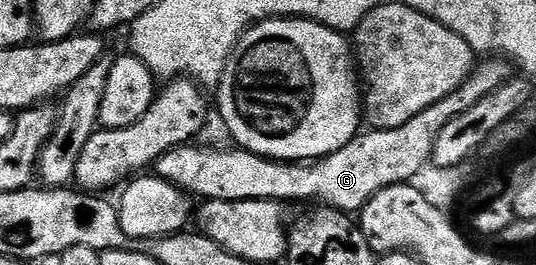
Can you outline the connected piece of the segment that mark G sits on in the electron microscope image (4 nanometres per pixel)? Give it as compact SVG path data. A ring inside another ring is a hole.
M499 56L488 57L480 61L463 84L449 96L445 96L445 100L437 100L437 104L413 116L413 120L401 124L401 128L372 129L367 132L371 134L357 136L352 142L345 144L345 148L310 164L281 162L238 148L214 150L211 146L188 144L174 146L169 152L162 154L155 161L153 170L158 177L184 194L199 200L261 200L280 204L315 201L315 204L322 204L327 208L358 212L377 192L415 180L426 168L427 162L429 166L432 161L435 141L441 128L445 128L445 124L449 124L453 116L469 112L469 108L473 108L477 100L501 88L512 74L513 66L510 61Z

